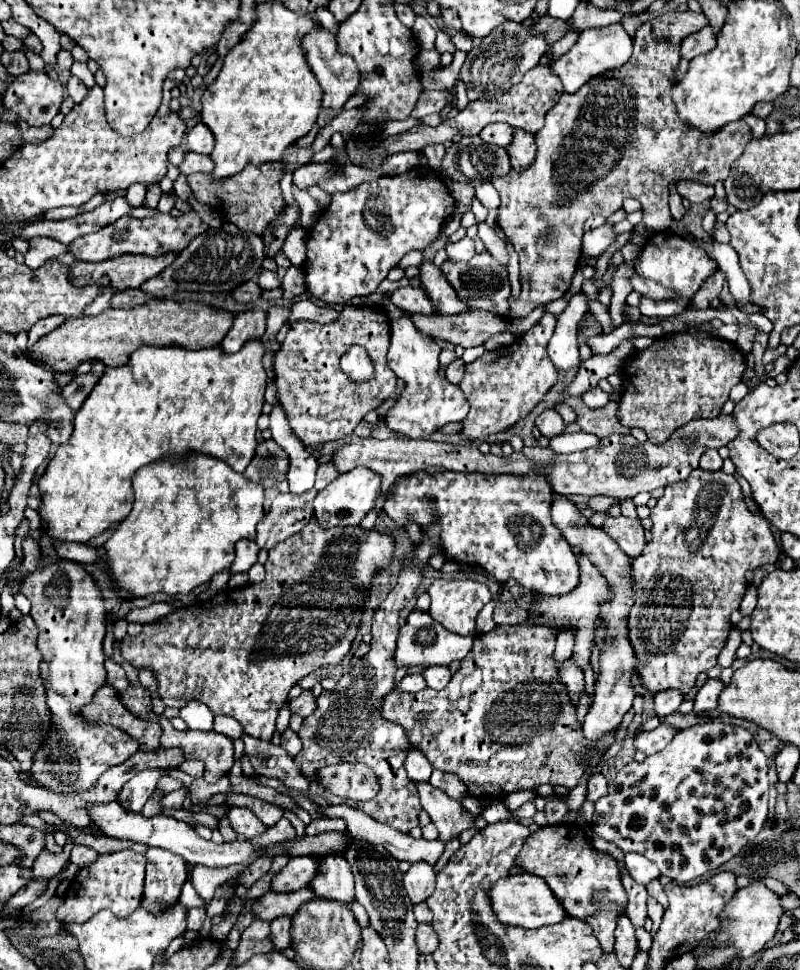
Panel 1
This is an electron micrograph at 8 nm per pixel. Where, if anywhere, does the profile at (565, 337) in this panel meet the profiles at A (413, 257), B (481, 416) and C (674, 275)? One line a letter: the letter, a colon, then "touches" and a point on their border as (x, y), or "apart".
A: apart
B: touches (547, 345)
C: apart

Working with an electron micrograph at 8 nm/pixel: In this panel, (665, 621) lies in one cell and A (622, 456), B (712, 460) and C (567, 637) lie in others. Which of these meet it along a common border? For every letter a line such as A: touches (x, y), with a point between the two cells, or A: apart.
A: touches (681, 480)
B: touches (709, 469)
C: apart

